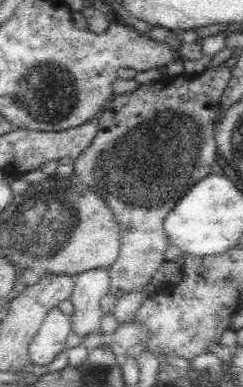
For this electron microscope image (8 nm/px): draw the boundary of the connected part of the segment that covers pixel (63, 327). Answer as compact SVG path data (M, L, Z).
M59 307L51 309L28 345L29 363L43 366L51 363L65 348L65 339L71 329L71 316L61 312Z

